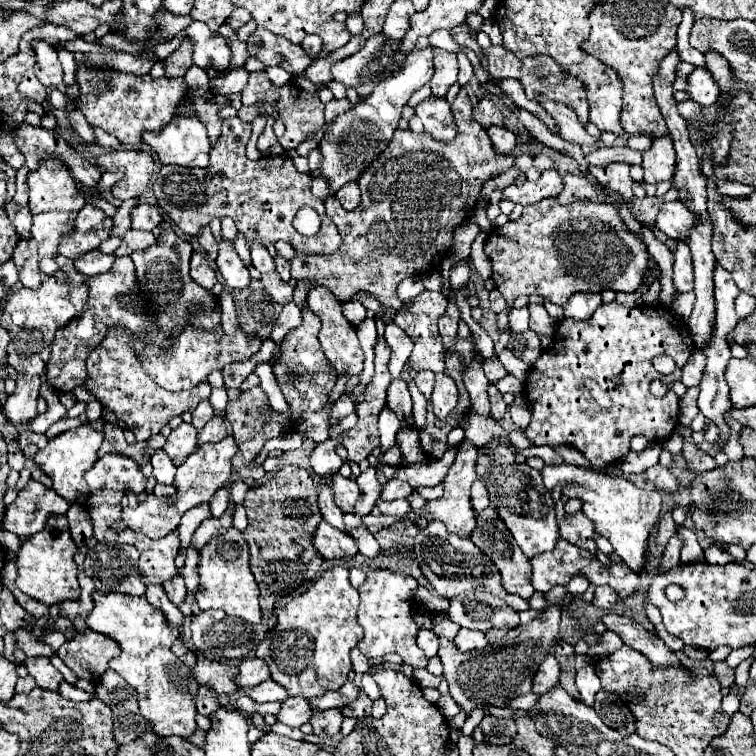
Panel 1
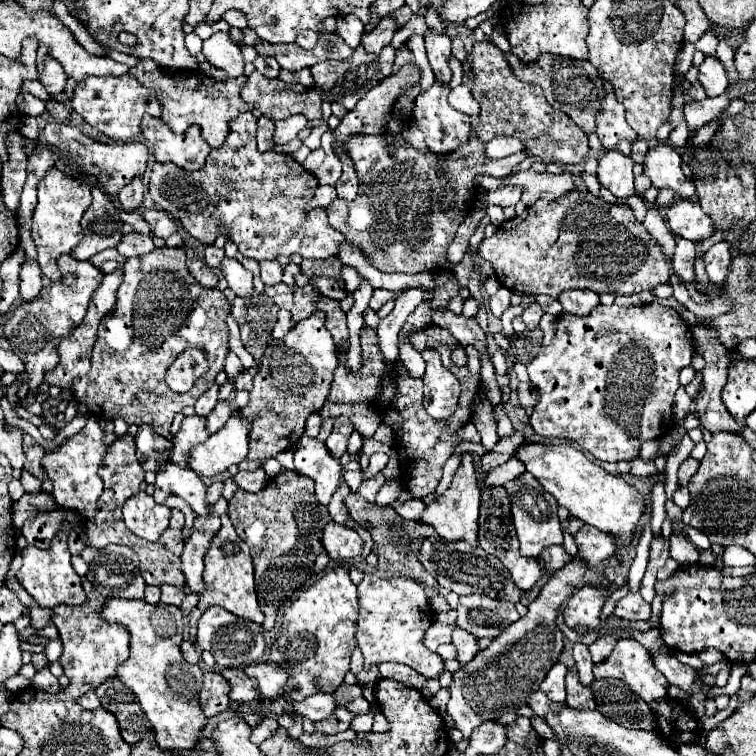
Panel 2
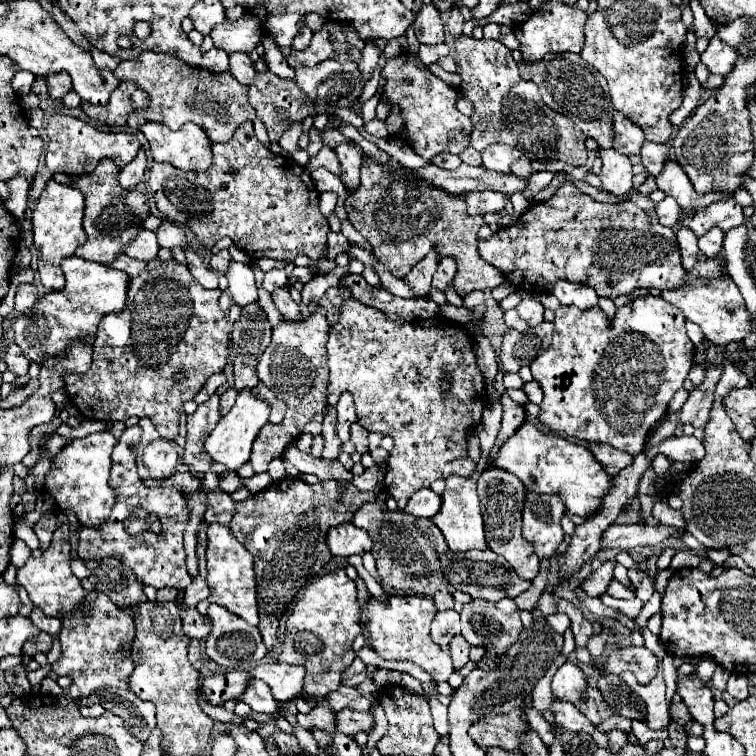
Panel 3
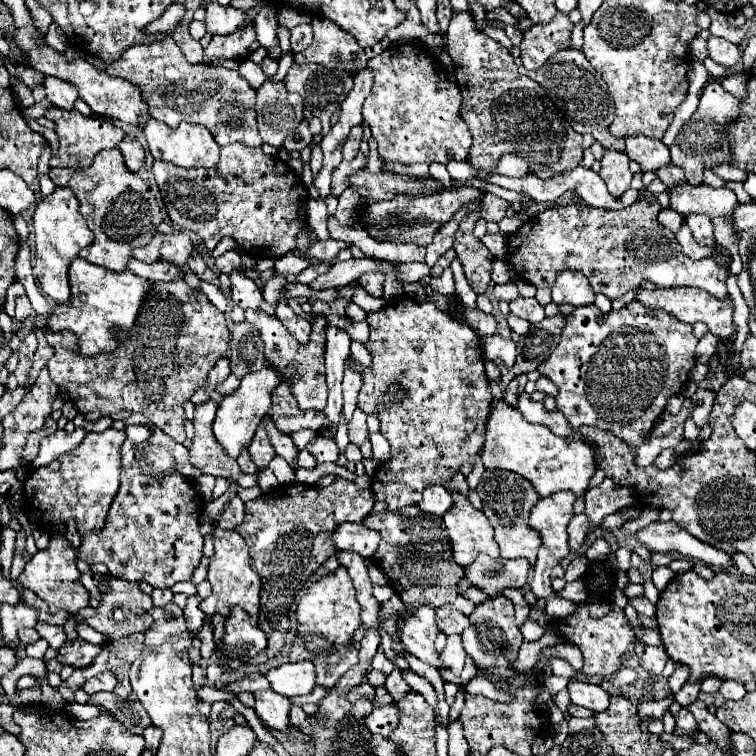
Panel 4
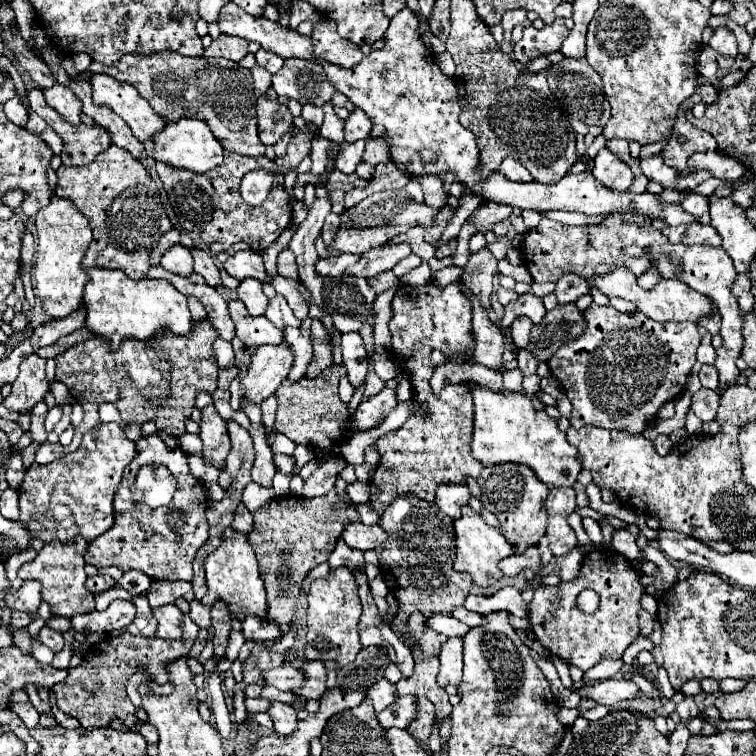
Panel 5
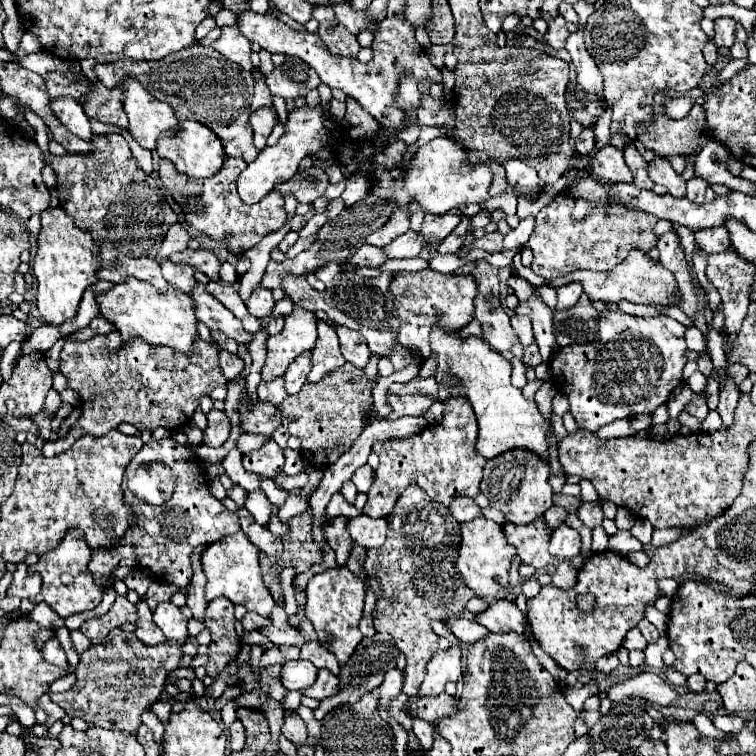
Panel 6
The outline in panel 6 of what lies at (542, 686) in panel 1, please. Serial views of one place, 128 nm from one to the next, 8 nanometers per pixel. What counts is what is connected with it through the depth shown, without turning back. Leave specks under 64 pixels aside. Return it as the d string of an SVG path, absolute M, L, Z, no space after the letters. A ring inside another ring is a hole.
M642 672L642 674L634 676L634 678L630 678L630 680L616 682L606 692L606 696L610 700L614 700L614 702L636 696L636 698L642 698L642 700L656 702L660 706L670 706L680 698L676 688L670 686L664 678L660 678L654 672Z

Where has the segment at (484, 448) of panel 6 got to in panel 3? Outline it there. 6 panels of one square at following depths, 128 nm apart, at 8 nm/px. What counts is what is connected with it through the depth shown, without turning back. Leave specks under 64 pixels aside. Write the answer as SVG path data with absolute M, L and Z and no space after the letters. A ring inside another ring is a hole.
M526 420L510 438L502 442L492 466L512 472L532 492L562 492L566 508L580 516L590 516L610 488L610 476L586 446L574 444L558 434L540 432L530 420Z

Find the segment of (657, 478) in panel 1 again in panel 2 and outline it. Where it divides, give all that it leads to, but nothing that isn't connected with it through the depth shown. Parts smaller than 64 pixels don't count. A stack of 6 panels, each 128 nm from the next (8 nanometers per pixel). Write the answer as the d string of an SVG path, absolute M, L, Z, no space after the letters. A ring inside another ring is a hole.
M632 458L632 460L628 460L628 464L630 464L630 474L634 474L634 476L646 478L646 476L658 474L656 466L652 462L644 462L642 458Z

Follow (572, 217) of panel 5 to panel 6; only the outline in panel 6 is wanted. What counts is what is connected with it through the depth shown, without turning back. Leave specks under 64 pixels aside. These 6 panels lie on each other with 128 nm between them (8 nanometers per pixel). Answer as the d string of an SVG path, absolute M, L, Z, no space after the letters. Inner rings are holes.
M578 199L572 211L572 216L574 216L574 219L582 220L583 218L585 218L589 214L589 211L591 210L591 208L594 207L596 202L598 201L591 203L584 199Z

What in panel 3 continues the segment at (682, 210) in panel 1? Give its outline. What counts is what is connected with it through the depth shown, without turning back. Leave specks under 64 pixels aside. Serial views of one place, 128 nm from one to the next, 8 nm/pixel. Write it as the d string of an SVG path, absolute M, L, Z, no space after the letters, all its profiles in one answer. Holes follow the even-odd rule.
M734 198L710 204L708 208L704 208L704 212L688 214L682 218L682 226L688 226L696 236L704 234L712 226L718 226L722 232L728 232L742 224L744 224L744 212Z

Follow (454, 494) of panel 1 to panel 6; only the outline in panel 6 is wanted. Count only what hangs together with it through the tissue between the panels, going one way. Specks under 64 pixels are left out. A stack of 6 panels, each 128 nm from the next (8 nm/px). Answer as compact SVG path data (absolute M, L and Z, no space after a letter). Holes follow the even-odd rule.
M474 520L462 524L462 544L456 560L456 570L464 576L466 586L472 588L478 598L494 598L508 586L508 572L514 558L516 548L506 542L506 536L496 522Z

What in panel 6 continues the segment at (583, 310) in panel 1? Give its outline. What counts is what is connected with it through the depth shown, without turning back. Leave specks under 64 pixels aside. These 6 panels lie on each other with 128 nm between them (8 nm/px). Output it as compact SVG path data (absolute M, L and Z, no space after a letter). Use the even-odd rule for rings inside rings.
M576 282L562 286L562 288L558 290L556 310L570 310L572 306L576 306L580 294L582 294L582 288L580 288L580 284L576 284Z

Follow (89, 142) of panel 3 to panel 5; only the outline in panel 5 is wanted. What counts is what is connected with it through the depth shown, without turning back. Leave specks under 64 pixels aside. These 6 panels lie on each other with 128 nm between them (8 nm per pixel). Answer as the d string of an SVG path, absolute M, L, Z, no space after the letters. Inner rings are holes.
M30 88L28 100L32 110L52 126L58 136L64 140L64 150L60 154L62 164L66 166L84 166L90 164L100 152L104 152L112 140L110 134L102 126L72 126L68 124L54 108L50 108L44 100L44 92L40 88Z

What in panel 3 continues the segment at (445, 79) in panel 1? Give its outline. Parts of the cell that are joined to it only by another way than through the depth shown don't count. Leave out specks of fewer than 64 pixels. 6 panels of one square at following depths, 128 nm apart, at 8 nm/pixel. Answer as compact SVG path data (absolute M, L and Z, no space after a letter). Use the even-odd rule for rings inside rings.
M424 4L414 22L416 38L424 44L444 42L444 24L434 4Z

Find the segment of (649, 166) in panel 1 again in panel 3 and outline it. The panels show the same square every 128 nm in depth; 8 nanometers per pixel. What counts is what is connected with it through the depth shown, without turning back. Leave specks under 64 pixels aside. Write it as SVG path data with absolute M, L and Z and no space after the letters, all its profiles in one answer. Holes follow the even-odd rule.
M668 162L662 170L660 176L656 176L656 184L662 192L666 192L668 196L672 196L678 206L682 208L682 212L700 212L706 206L710 206L712 202L720 202L720 200L730 200L732 194L728 192L708 192L708 194L696 194L696 190L692 188L688 176L682 172L678 162Z

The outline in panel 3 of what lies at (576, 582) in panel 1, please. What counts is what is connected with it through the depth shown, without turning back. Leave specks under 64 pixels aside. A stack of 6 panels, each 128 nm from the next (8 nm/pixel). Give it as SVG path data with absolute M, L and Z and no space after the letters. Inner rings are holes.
M612 524L602 534L602 548L620 548L630 550L636 546L660 546L668 538L682 538L686 532L684 528L676 526L648 526L648 524Z

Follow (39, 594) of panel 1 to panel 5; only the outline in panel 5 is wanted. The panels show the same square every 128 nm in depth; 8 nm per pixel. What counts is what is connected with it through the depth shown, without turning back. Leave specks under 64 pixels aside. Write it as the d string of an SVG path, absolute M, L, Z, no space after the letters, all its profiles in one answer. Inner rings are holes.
M76 536L70 542L48 542L38 556L24 564L18 570L18 576L22 580L38 580L42 584L42 598L50 604L54 616L72 618L74 614L86 614L94 610L94 594L86 588L86 572L84 572L84 552L86 552L86 540L82 536Z

